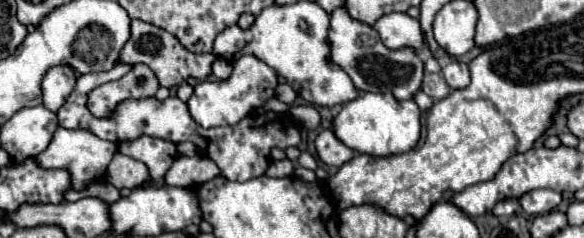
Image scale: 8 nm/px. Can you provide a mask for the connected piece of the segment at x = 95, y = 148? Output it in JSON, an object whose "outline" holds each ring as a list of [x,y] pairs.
{"outline":[[[58,128],[54,132],[54,138],[52,138],[50,146],[42,154],[36,156],[36,162],[42,168],[68,168],[70,176],[72,176],[72,188],[80,190],[88,182],[100,178],[100,166],[108,166],[114,154],[116,154],[116,144],[114,142],[102,140],[102,138],[94,136],[88,130],[66,130],[66,128]]]}

